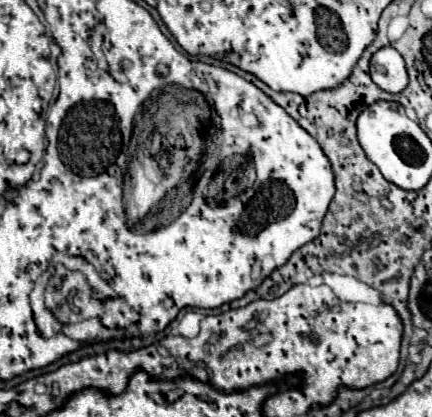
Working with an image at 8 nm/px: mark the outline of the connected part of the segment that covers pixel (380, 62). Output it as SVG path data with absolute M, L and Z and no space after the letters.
M391 46L381 48L377 54L373 54L371 78L381 90L391 92L391 94L403 92L409 84L405 62L403 62L401 54Z

